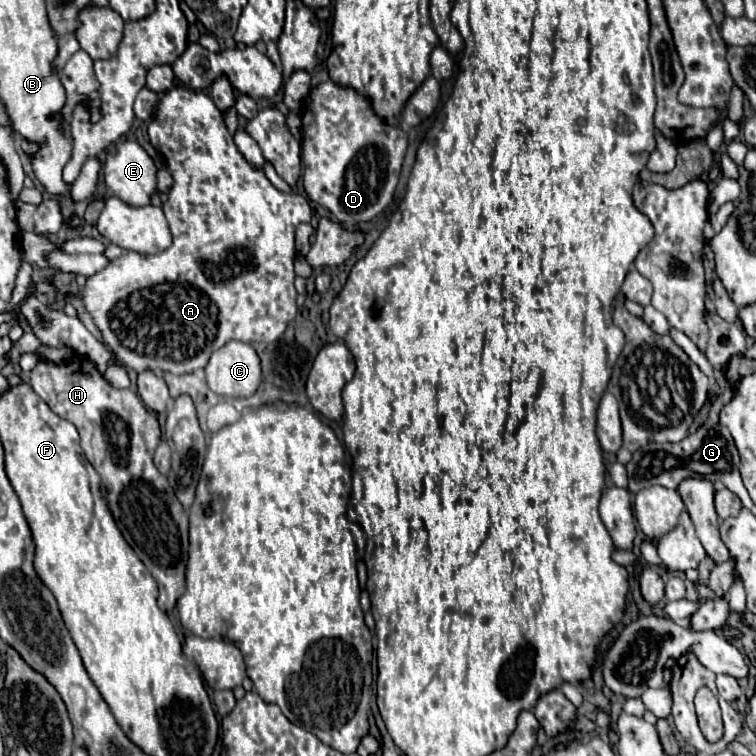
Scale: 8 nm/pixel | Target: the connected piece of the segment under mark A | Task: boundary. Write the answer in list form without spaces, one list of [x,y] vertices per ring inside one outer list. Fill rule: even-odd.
[[[176,86],[172,90],[168,90],[160,102],[158,102],[158,110],[156,116],[152,118],[150,126],[148,126],[148,136],[152,146],[162,152],[165,162],[168,162],[168,170],[174,178],[174,186],[170,190],[170,198],[168,202],[162,206],[166,220],[170,224],[174,242],[168,250],[148,256],[148,254],[138,254],[138,252],[126,252],[124,256],[116,258],[114,262],[110,262],[102,272],[94,274],[92,278],[88,278],[84,290],[80,292],[80,298],[88,310],[88,314],[94,318],[94,324],[98,326],[98,330],[104,336],[104,342],[116,352],[116,356],[126,364],[126,368],[132,368],[136,372],[144,372],[144,370],[162,370],[162,372],[170,372],[176,376],[182,374],[190,374],[198,368],[204,368],[208,364],[210,352],[222,348],[222,344],[230,342],[230,340],[242,340],[242,342],[274,342],[278,340],[288,322],[297,314],[297,291],[294,288],[294,232],[296,226],[300,222],[310,222],[310,206],[308,200],[302,200],[298,194],[284,194],[280,190],[276,190],[270,180],[264,176],[262,170],[254,170],[244,156],[238,152],[226,124],[224,124],[224,116],[220,114],[220,110],[214,106],[214,102],[202,94],[202,92],[194,92],[186,86]]]

